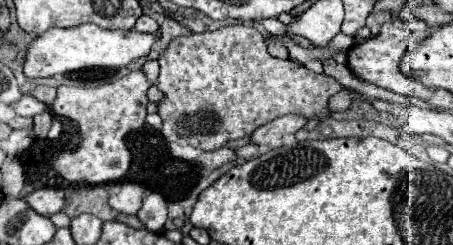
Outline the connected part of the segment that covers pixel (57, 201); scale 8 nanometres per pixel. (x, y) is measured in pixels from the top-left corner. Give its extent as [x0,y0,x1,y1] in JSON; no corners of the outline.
[26,188,66,216]

